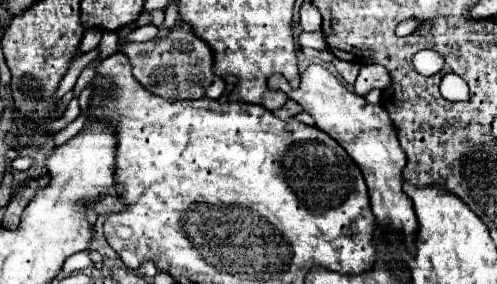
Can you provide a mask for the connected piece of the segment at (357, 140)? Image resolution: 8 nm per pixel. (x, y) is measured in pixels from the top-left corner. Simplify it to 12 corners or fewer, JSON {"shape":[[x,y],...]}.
{"shape":[[324,65],[284,91],[360,167],[378,223],[414,247],[402,191],[406,155],[382,105],[348,91]]}

